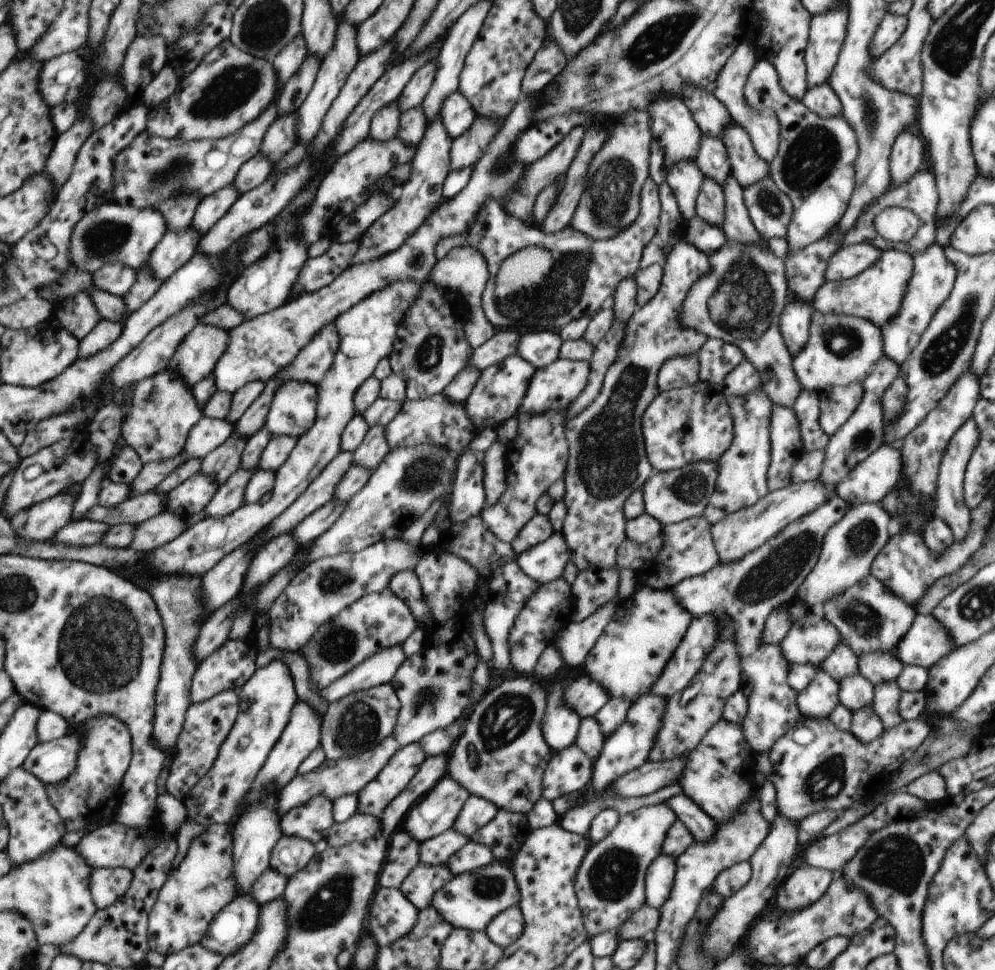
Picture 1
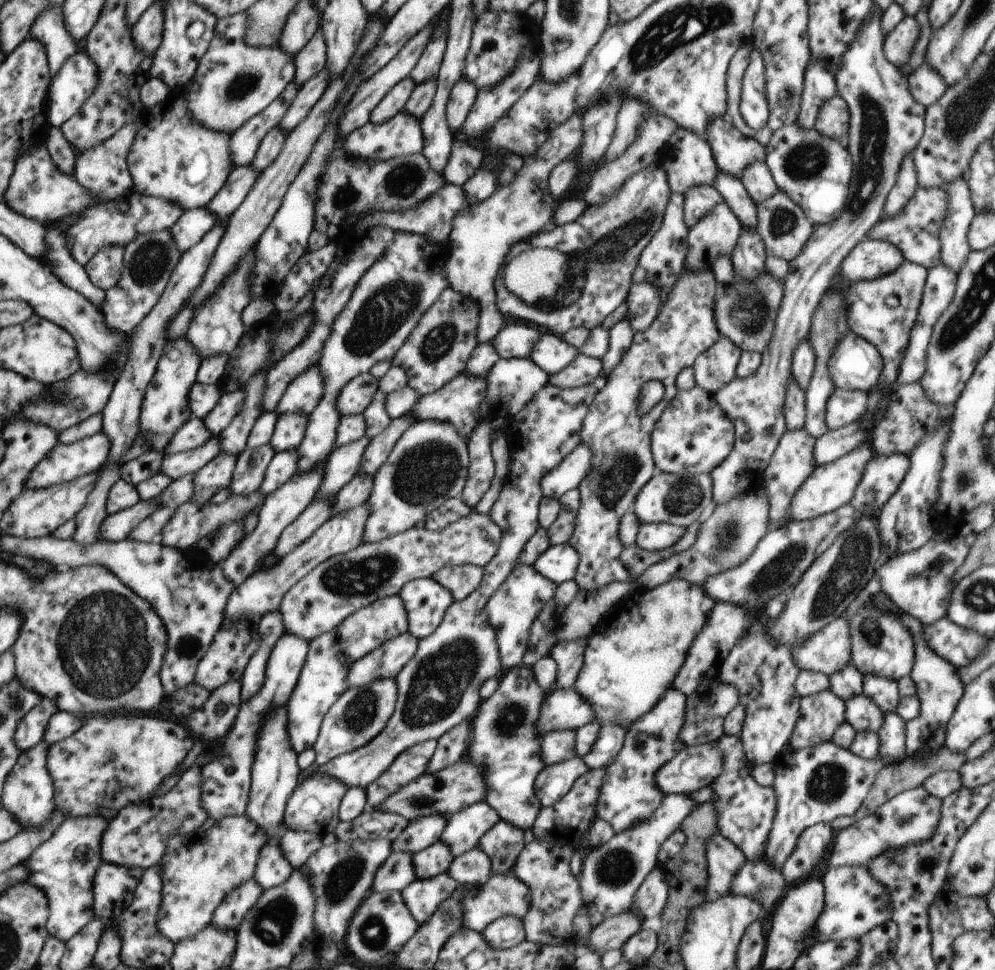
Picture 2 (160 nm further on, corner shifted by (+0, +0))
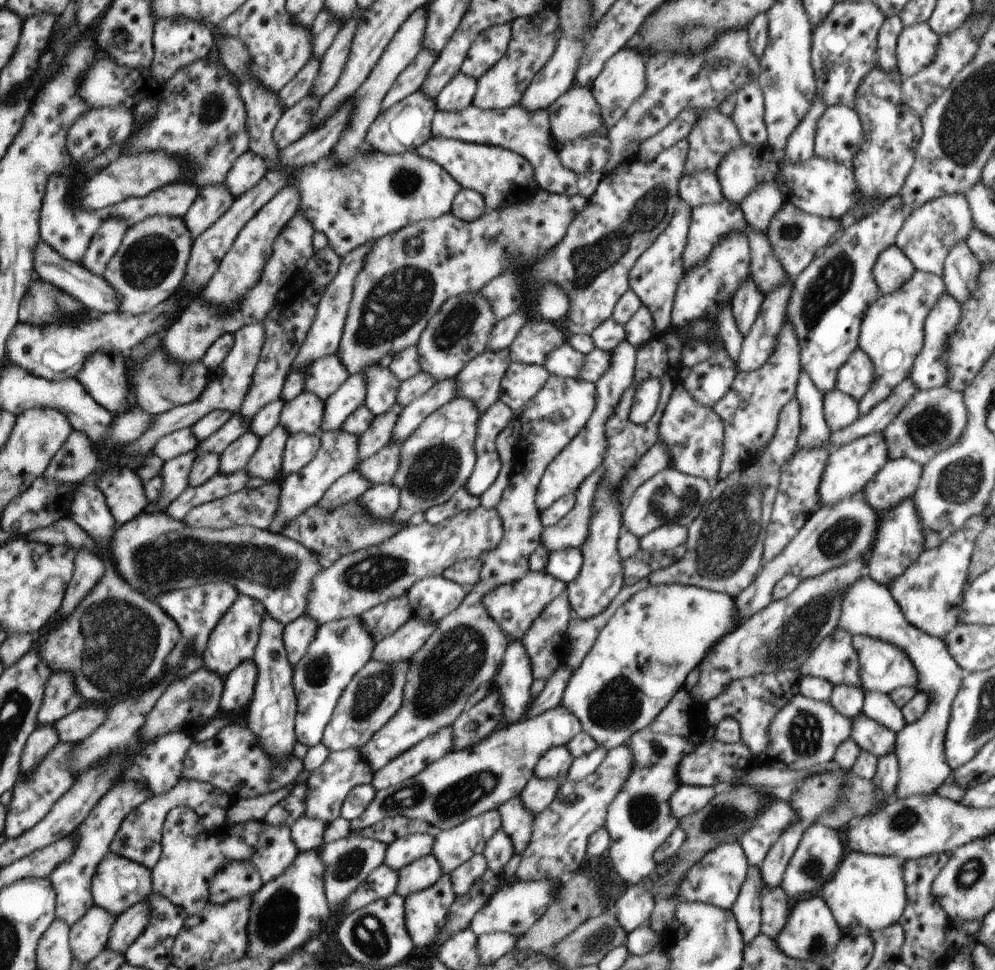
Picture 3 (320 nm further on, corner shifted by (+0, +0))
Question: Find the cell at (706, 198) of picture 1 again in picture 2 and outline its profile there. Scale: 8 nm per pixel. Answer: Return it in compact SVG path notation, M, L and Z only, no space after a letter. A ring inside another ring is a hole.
M728 203L717 204L706 217L689 228L685 268L697 273L712 268L719 257L730 258L742 231L743 226Z

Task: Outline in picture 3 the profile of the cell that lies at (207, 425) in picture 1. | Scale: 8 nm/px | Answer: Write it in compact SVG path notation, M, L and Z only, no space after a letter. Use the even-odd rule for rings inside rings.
M184 427L159 438L152 447L151 453L161 458L165 463L187 452L196 450L199 443L191 427Z

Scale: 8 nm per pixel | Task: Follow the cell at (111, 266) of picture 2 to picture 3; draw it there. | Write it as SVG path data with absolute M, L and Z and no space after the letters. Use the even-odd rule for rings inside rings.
M118 217L104 219L102 227L95 232L92 248L88 248L88 256L84 256L82 264L98 276L103 276L107 264L114 258L123 244L123 236L127 232L127 222Z

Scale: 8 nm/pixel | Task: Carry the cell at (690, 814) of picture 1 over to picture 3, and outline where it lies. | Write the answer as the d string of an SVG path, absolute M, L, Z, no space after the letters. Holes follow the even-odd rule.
M739 842L722 843L706 854L700 864L692 866L686 879L679 882L678 900L680 903L698 901L731 910L746 878L748 867L747 856Z

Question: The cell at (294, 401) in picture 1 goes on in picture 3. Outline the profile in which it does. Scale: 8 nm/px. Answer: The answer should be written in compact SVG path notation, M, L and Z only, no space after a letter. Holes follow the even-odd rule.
M326 355L312 362L305 374L304 391L317 394L321 401L333 395L350 376L338 355Z

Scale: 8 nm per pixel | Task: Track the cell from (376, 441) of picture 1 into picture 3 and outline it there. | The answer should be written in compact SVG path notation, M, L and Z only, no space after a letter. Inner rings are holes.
M378 363L366 365L360 372L366 381L366 406L376 415L384 414L397 400L401 382L389 369Z

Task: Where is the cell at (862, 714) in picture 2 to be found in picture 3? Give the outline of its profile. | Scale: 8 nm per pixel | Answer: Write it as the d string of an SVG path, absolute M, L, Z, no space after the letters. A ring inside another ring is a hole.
M866 715L852 719L850 738L862 751L873 754L877 759L895 750L897 733Z

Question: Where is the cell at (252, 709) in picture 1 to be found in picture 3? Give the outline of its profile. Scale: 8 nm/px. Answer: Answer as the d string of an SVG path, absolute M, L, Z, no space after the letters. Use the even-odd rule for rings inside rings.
M308 615L299 616L288 623L283 630L283 643L292 666L307 653L309 644L314 640L319 624Z

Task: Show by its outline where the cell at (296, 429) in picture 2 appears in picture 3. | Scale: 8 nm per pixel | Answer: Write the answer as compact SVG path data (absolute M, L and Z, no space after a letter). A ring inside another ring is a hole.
M304 391L290 402L284 403L279 422L286 427L289 436L297 432L319 434L324 403L317 394Z

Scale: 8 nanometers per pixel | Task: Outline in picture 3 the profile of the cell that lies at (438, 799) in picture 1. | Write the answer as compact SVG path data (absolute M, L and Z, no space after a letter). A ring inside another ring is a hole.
M414 833L397 838L387 845L384 864L392 870L399 871L403 866L418 860L432 852L434 835L430 833Z

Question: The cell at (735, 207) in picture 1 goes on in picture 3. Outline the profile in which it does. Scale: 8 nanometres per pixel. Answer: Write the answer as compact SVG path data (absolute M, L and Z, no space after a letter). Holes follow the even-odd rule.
M749 274L749 279L742 284L731 300L731 309L736 321L735 325L740 329L743 338L758 318L763 300L764 295L756 288Z

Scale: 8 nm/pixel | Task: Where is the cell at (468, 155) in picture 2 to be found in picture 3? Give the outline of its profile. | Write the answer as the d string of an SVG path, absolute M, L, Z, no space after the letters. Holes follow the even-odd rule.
M432 136L414 153L441 166L464 188L472 188L480 192L486 204L490 204L490 210L516 204L520 200L520 188L522 188L522 200L528 200L534 188L538 188L535 170L530 161L501 146L465 143L458 139Z

